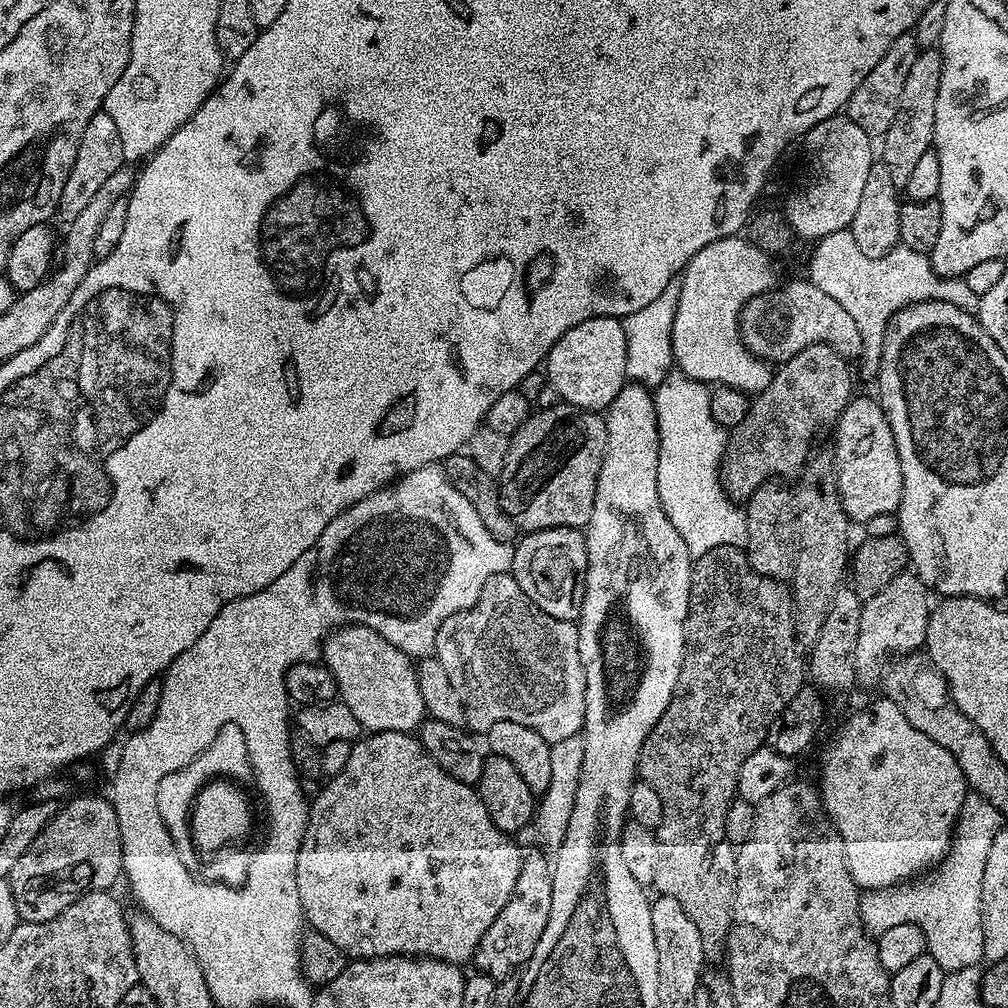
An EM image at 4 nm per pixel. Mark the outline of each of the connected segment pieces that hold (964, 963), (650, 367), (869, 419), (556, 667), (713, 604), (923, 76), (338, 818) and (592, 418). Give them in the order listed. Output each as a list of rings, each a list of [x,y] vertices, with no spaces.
[[[975,794],[968,795],[960,817],[956,819],[952,844],[935,870],[907,886],[874,888],[861,895],[860,921],[865,932],[879,934],[890,930],[890,926],[913,924],[922,930],[926,938],[927,955],[942,966],[944,973],[977,967],[984,960],[982,878],[986,874],[990,846],[1001,827],[1000,812],[989,800]]]
[[[671,280],[658,298],[654,298],[641,310],[636,310],[621,319],[623,334],[626,337],[626,374],[629,381],[643,384],[645,388],[654,390],[667,378],[669,372],[673,371],[673,322],[680,296],[680,281]]]
[[[857,395],[842,410],[834,425],[836,432],[836,473],[842,506],[849,521],[864,525],[878,514],[893,514],[902,502],[902,462],[890,430],[890,422],[879,399]]]
[[[500,572],[494,578],[490,578],[486,582],[486,586],[482,586],[482,594],[478,594],[478,600],[474,602],[474,606],[470,606],[458,614],[450,614],[450,618],[446,618],[446,622],[442,622],[442,626],[438,630],[434,656],[435,659],[442,662],[442,667],[446,669],[446,675],[450,677],[450,686],[454,686],[454,690],[458,690],[458,698],[462,698],[467,727],[473,733],[488,733],[490,726],[494,726],[494,722],[522,722],[522,726],[530,726],[530,730],[538,730],[538,734],[542,734],[545,742],[553,745],[571,736],[581,735],[584,730],[586,678],[584,677],[584,667],[578,650],[579,637],[579,627],[573,621],[553,618],[550,614],[546,614],[546,610],[538,610],[538,606],[528,597],[526,590],[522,590],[522,586],[518,586],[516,579],[508,572]]]
[[[718,546],[714,550],[706,550],[706,554],[695,557],[690,578],[690,602],[688,603],[688,622],[684,634],[684,661],[680,677],[672,691],[670,706],[658,718],[654,730],[642,742],[640,751],[640,767],[638,776],[643,783],[654,786],[658,790],[658,798],[662,798],[662,822],[654,830],[658,842],[658,867],[654,870],[654,888],[659,895],[675,898],[682,902],[682,910],[686,910],[686,918],[698,926],[698,934],[702,934],[705,957],[723,957],[726,952],[725,941],[728,932],[732,929],[732,907],[736,897],[736,865],[734,863],[733,845],[724,839],[724,823],[726,822],[726,810],[731,806],[737,795],[739,771],[746,767],[747,758],[761,748],[765,743],[768,727],[775,720],[779,720],[788,703],[798,694],[798,690],[806,684],[806,660],[802,657],[801,649],[796,642],[796,627],[794,626],[794,614],[792,613],[792,593],[789,585],[783,580],[771,580],[762,574],[758,574],[750,566],[748,553],[743,548],[734,546]]]
[[[939,47],[926,48],[920,51],[918,58],[914,58],[914,67],[906,78],[906,86],[902,90],[902,102],[898,102],[898,114],[890,130],[882,137],[884,156],[882,162],[890,170],[890,178],[894,178],[897,190],[903,190],[910,179],[910,173],[915,169],[918,158],[926,154],[933,147],[934,134],[934,106],[938,102],[938,86],[942,82],[944,60],[940,56]]]
[[[374,732],[357,739],[352,744],[352,753],[349,756],[347,766],[341,773],[331,777],[327,783],[328,785],[316,797],[314,795],[311,797],[306,834],[302,838],[302,846],[298,850],[298,870],[296,871],[298,898],[304,911],[304,919],[311,926],[311,929],[315,932],[321,932],[326,938],[330,938],[330,942],[334,942],[334,946],[338,946],[338,950],[342,950],[345,957],[348,958],[373,960],[375,956],[418,956],[429,960],[445,960],[447,964],[455,964],[457,966],[463,965],[463,960],[471,961],[476,955],[478,942],[482,942],[482,934],[486,934],[486,930],[490,930],[490,922],[494,922],[494,918],[498,918],[498,914],[502,914],[502,906],[506,906],[506,902],[510,902],[510,898],[514,894],[514,886],[518,882],[518,874],[522,870],[522,862],[524,861],[522,851],[520,852],[519,846],[512,841],[515,839],[509,833],[498,830],[498,826],[494,826],[494,822],[482,802],[479,791],[473,785],[458,782],[458,778],[450,778],[450,774],[446,774],[446,770],[442,770],[442,766],[438,766],[438,762],[434,762],[434,758],[430,758],[424,753],[424,747],[420,745],[419,739],[411,732]]]
[[[563,402],[556,404],[553,408],[540,408],[533,411],[531,415],[522,422],[520,429],[513,433],[508,442],[508,453],[506,454],[506,466],[500,471],[498,487],[500,489],[500,500],[504,503],[506,514],[516,523],[517,529],[524,532],[537,532],[547,528],[578,528],[583,529],[590,522],[590,514],[594,510],[594,494],[598,486],[598,474],[602,470],[602,458],[608,449],[608,421],[601,413],[588,412],[584,408],[575,408],[573,404]]]

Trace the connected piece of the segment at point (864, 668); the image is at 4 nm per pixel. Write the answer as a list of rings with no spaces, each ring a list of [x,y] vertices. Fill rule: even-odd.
[[[905,570],[898,573],[894,582],[886,586],[886,590],[878,590],[874,598],[863,601],[856,643],[856,679],[861,685],[872,684],[875,680],[877,683],[881,679],[882,669],[885,667],[884,659],[887,656],[899,657],[901,654],[912,654],[924,648],[930,615],[928,596],[930,597],[930,589],[915,571]]]

